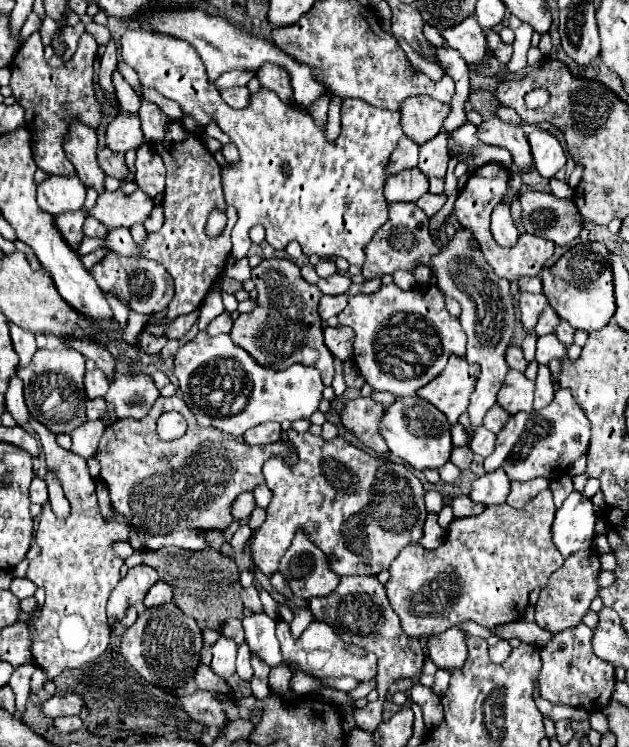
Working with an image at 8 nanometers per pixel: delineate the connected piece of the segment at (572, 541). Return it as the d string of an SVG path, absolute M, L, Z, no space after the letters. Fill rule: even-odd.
M575 490L563 502L563 506L555 514L553 522L553 542L567 558L573 552L589 550L595 538L595 506L591 498L583 496L583 492Z

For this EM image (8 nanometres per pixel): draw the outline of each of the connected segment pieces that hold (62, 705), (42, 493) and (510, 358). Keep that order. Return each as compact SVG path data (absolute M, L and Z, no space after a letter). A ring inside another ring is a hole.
M63 694L63 696L51 696L49 700L43 702L43 714L49 718L57 718L57 716L73 716L81 712L83 706L83 698L77 694Z
M35 476L33 478L33 482L31 482L31 502L35 502L35 504L45 504L47 502L47 484L45 484L45 480L43 478L39 478L39 476Z
M511 346L511 348L507 348L507 364L509 364L509 368L525 372L525 368L527 368L529 362L525 360L523 350L519 346Z

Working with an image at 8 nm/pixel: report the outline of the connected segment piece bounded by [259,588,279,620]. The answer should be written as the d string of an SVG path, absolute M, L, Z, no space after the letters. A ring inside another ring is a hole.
M263 588L261 592L261 602L263 602L263 608L265 608L265 614L267 616L271 616L273 620L277 620L279 618L279 612L277 612L277 606L275 606L275 600L269 596L269 592Z

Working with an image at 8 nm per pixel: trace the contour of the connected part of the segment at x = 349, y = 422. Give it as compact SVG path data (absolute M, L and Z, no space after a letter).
M355 398L347 402L341 412L343 424L377 454L389 454L387 442L379 432L381 420L385 416L385 408L387 408L385 404L379 404L373 398Z

